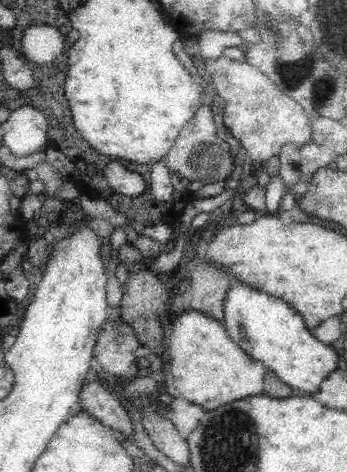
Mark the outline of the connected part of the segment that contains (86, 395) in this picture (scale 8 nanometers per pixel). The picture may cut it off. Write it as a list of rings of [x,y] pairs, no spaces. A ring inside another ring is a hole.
[[[92,376],[83,383],[77,407],[88,412],[100,423],[112,427],[133,441],[133,423],[118,398],[98,384]]]

